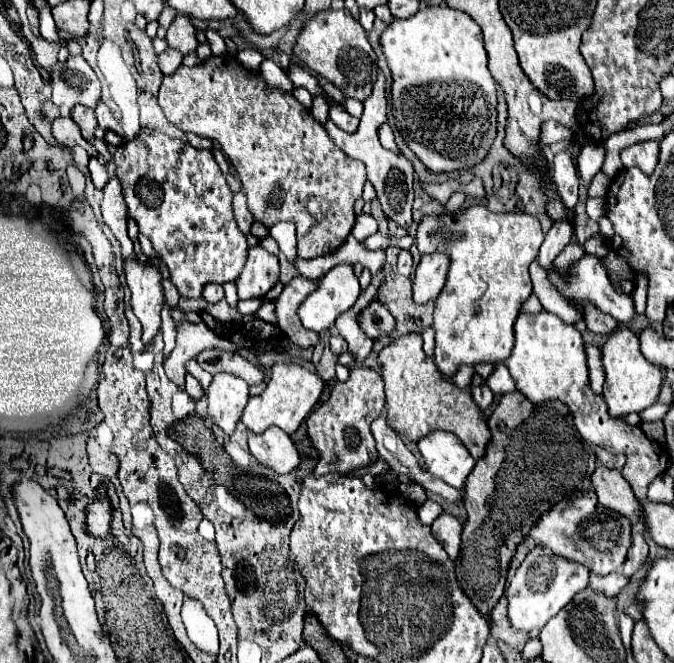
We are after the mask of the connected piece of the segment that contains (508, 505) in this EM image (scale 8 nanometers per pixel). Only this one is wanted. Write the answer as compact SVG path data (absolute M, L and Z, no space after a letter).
M520 391L506 393L500 397L496 411L488 419L488 427L492 431L492 441L486 455L476 461L476 467L468 475L464 487L464 507L468 511L468 519L462 531L462 549L456 559L460 587L484 617L490 617L490 611L502 597L510 561L516 547L528 535L528 529L532 529L540 515L550 511L558 501L574 499L574 493L588 491L592 469L596 469L596 455L592 447L580 437L580 433L576 433L568 407L560 405L558 401L534 405Z

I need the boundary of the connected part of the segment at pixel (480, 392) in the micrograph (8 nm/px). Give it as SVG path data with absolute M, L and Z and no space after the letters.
M482 383L478 387L472 387L472 399L476 401L476 405L480 409L486 409L492 403L492 397L494 397L494 393L490 391L490 387L486 383Z

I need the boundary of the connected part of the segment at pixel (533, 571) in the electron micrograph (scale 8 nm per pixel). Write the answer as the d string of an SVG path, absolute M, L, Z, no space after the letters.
M534 547L508 585L508 615L516 629L534 631L544 627L580 589L588 585L588 567L552 553L546 547Z

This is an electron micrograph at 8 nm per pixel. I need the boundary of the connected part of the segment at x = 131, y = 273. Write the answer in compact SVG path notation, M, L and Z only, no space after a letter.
M138 257L124 261L126 283L132 291L132 311L140 319L144 335L142 341L146 345L152 343L154 335L160 331L160 309L164 305L164 291L162 291L162 275L158 267L150 263L140 263Z

